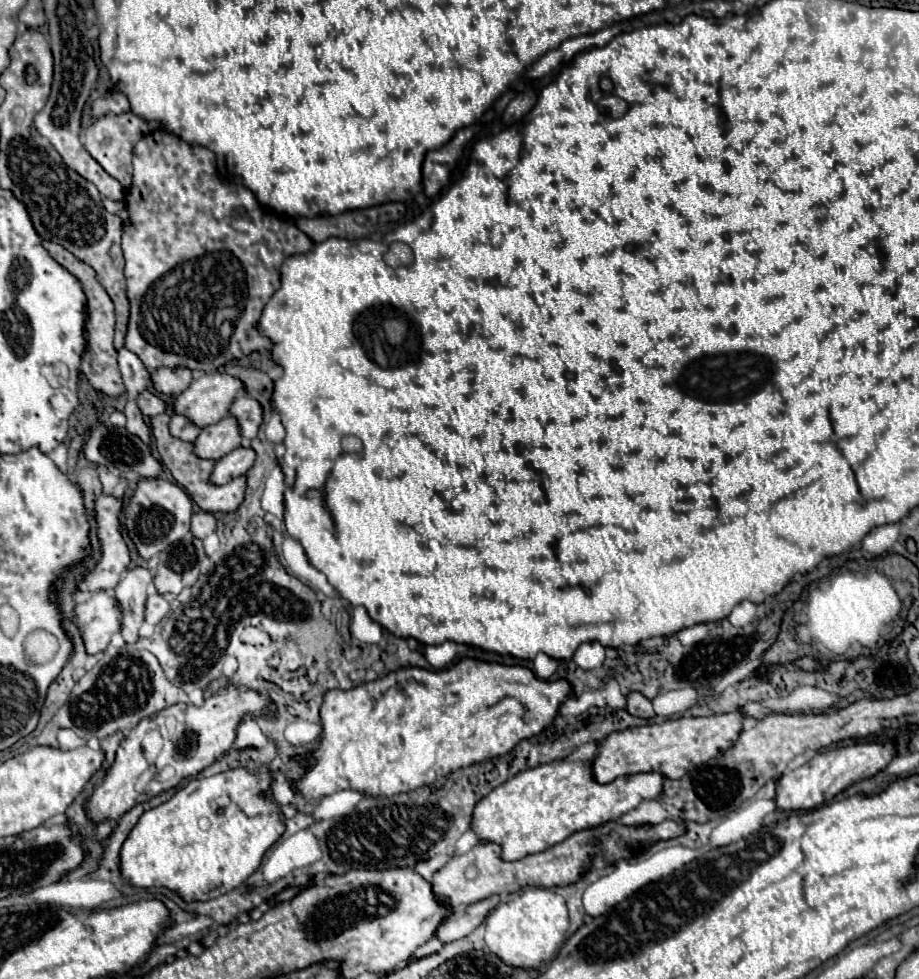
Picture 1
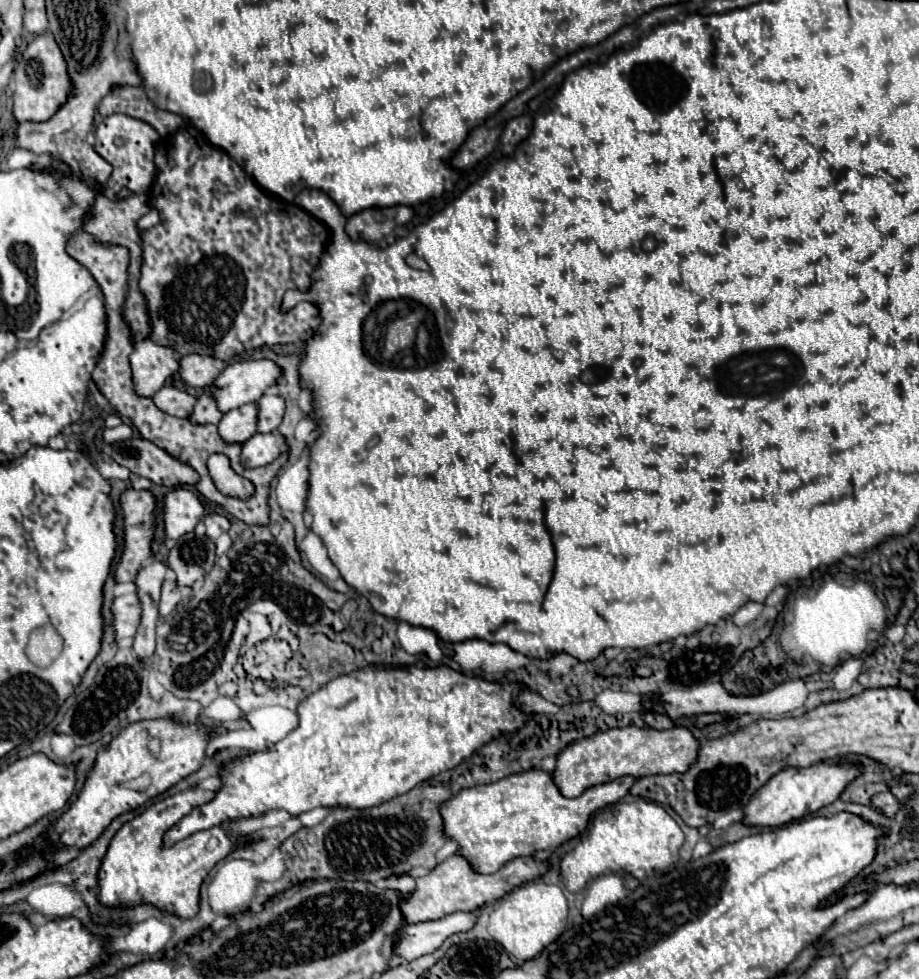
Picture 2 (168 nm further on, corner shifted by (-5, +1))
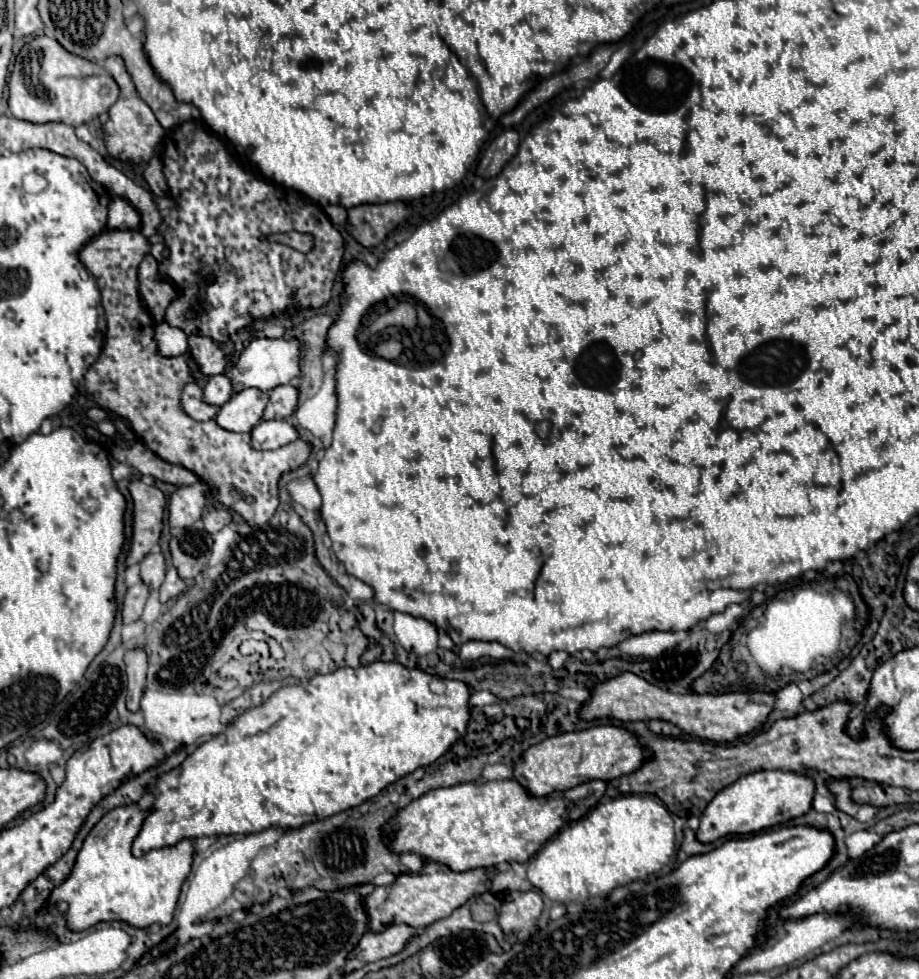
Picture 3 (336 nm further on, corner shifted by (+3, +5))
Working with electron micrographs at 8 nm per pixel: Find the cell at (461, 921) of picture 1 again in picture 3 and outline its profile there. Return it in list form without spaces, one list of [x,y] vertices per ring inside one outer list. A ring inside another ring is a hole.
[[[392,924],[386,926],[382,932],[366,932],[360,944],[352,950],[350,960],[360,958],[366,962],[376,962],[380,958],[394,956],[408,944],[408,938],[414,936],[416,936],[416,928],[408,924]]]

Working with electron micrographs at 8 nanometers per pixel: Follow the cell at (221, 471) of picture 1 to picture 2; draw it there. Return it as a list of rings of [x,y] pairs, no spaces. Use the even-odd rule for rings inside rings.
[[[278,432],[254,434],[242,448],[242,462],[248,468],[266,466],[286,450],[288,450],[288,444],[282,434]]]

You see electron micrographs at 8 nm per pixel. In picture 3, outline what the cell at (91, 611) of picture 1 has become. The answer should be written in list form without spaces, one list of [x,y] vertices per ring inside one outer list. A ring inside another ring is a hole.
[[[142,582],[136,584],[136,586],[130,586],[126,590],[126,596],[124,596],[124,602],[122,602],[122,622],[124,624],[136,622],[142,616],[142,610],[144,610],[148,596],[150,596],[148,586],[144,586]]]

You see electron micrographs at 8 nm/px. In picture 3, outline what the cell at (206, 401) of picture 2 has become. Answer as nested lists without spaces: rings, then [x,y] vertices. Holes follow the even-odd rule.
[[[222,374],[212,376],[206,386],[202,388],[204,392],[204,402],[208,402],[210,406],[222,406],[224,402],[230,400],[232,396],[232,388],[230,388],[230,380]]]

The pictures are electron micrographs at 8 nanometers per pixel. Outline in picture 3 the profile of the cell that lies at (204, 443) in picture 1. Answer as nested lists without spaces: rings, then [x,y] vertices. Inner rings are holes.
[[[248,388],[230,398],[216,414],[216,424],[230,432],[250,432],[260,420],[268,402],[268,392]]]

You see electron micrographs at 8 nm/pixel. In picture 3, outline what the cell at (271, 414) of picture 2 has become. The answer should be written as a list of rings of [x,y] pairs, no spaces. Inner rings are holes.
[[[286,384],[272,388],[262,420],[284,420],[284,418],[288,418],[296,408],[296,400],[298,400],[298,390],[294,388],[294,385]]]

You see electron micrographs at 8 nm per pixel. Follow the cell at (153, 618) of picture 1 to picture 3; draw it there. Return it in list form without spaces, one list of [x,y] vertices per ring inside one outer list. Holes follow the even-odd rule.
[[[168,568],[168,572],[166,572],[166,580],[164,580],[162,586],[160,586],[160,602],[168,602],[170,598],[178,596],[184,588],[186,588],[184,580],[176,574],[174,568]]]

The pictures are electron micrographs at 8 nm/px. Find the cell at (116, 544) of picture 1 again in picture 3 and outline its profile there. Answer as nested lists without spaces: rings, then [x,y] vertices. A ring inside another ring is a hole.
[[[140,480],[130,482],[128,486],[132,496],[132,546],[126,558],[126,566],[138,564],[158,542],[162,532],[162,516],[164,516],[164,494],[156,486],[146,486]]]

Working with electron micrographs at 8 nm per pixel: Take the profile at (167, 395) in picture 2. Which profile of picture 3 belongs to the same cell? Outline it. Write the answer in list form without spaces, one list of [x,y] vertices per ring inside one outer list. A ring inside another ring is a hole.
[[[194,382],[184,386],[180,406],[194,420],[210,420],[218,412],[218,406],[208,406],[202,402],[202,390]]]

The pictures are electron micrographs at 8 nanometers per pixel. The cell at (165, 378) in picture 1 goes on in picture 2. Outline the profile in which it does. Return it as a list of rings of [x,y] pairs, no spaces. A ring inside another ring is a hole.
[[[188,354],[180,358],[180,376],[188,386],[202,386],[208,388],[220,370],[216,368],[216,358],[212,356],[200,356],[200,354]]]

